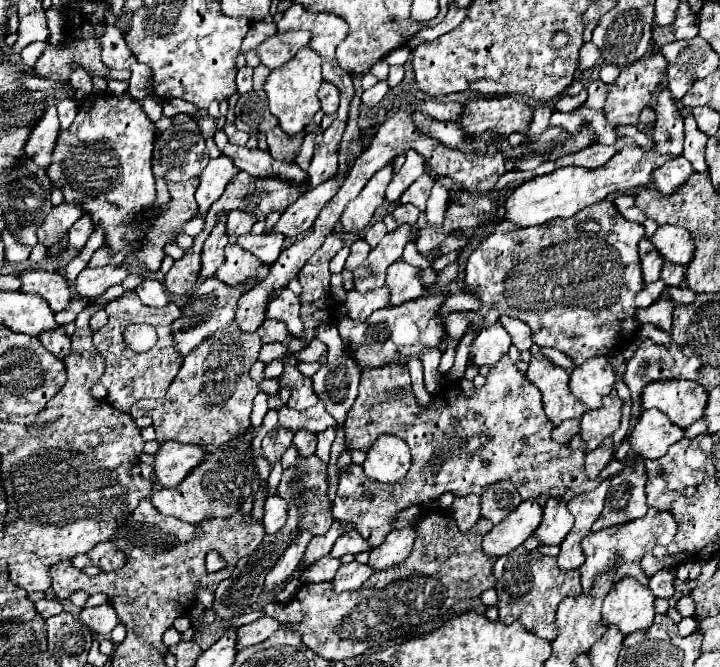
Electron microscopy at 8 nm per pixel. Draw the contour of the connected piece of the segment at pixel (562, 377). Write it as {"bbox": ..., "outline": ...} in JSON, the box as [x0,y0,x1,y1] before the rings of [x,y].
{"bbox":[526,354,588,424],"outline":[[[534,354],[530,358],[530,366],[526,376],[532,384],[536,384],[542,392],[544,412],[552,420],[552,424],[562,424],[570,418],[580,418],[588,406],[584,406],[574,394],[570,392],[570,374],[568,370],[556,366],[542,354]]]}

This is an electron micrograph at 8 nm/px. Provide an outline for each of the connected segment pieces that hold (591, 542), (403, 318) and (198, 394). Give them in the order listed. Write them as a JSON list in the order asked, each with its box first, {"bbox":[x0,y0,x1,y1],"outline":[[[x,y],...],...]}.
[{"bbox":[580,508,676,592],"outline":[[[650,508],[648,514],[644,518],[636,518],[632,522],[626,522],[622,526],[610,526],[608,530],[600,530],[600,532],[590,532],[584,540],[582,540],[582,550],[586,554],[586,562],[580,566],[580,574],[582,574],[582,590],[588,592],[592,588],[592,582],[598,574],[610,570],[616,562],[616,554],[620,552],[622,556],[622,566],[618,568],[614,582],[618,582],[624,576],[632,576],[636,578],[640,584],[648,584],[650,576],[644,574],[644,570],[640,568],[640,558],[644,556],[644,552],[652,550],[654,546],[662,544],[668,546],[672,542],[676,534],[676,520],[672,518],[670,510],[656,510]]]},{"bbox":[338,292,448,368],"outline":[[[438,292],[438,294],[428,294],[416,300],[408,300],[402,306],[394,306],[394,308],[382,308],[378,312],[374,312],[366,322],[352,322],[348,316],[340,318],[338,322],[338,330],[344,342],[348,342],[348,350],[354,354],[354,358],[358,360],[360,368],[366,366],[384,366],[390,362],[398,362],[398,364],[406,364],[408,358],[412,356],[420,356],[422,348],[426,346],[438,346],[444,338],[444,314],[440,314],[440,302],[448,298],[446,292]]]},{"bbox":[130,320,262,444],"outline":[[[232,320],[224,330],[216,330],[182,362],[182,368],[170,384],[164,398],[140,400],[130,408],[132,418],[150,416],[154,420],[156,440],[160,444],[176,440],[182,444],[214,444],[230,442],[236,434],[250,426],[252,400],[260,392],[258,382],[250,378],[250,368],[258,360],[262,340],[258,332],[246,334]]]}]

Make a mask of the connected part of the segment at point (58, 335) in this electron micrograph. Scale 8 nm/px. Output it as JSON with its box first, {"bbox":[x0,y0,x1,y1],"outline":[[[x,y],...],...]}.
{"bbox":[38,326,70,358],"outline":[[[58,326],[56,330],[48,330],[44,334],[38,334],[38,340],[42,342],[42,346],[52,352],[58,358],[64,358],[70,352],[70,338],[66,336],[64,326]]]}

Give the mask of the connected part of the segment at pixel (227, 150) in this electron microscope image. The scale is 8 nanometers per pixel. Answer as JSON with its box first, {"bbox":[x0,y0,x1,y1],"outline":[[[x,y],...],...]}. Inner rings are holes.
{"bbox":[214,130,308,186],"outline":[[[218,130],[214,140],[222,154],[230,156],[240,170],[248,172],[254,178],[284,178],[284,182],[292,182],[292,186],[304,186],[308,182],[306,172],[300,170],[298,164],[276,160],[268,154],[268,150],[260,150],[260,148],[250,150],[246,146],[234,146],[228,142],[224,130]]]}

